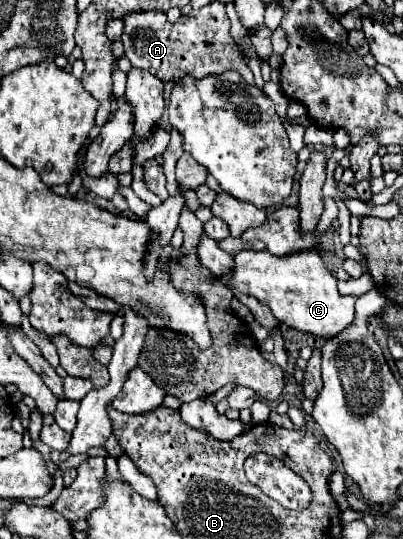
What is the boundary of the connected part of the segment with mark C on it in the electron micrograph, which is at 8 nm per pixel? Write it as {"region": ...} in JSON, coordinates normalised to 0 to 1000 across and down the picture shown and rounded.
{"region":[[[764,462],[715,477],[685,477],[665,466],[596,466],[581,473],[581,484],[576,506],[546,521],[576,540],[630,547],[645,562],[670,570],[695,599],[804,629],[839,622],[878,599],[883,551],[839,544],[834,514],[804,495],[789,466]]]}

